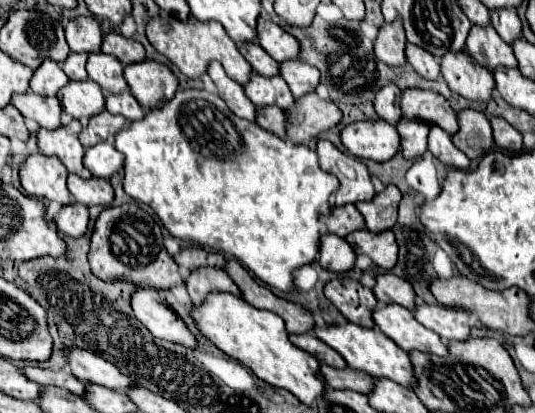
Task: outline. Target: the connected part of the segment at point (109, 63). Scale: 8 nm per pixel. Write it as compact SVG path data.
M91 52L87 60L87 74L93 82L101 86L103 92L123 92L127 90L125 78L123 78L123 64L109 54L103 52Z

